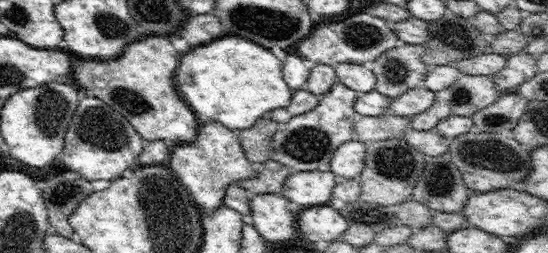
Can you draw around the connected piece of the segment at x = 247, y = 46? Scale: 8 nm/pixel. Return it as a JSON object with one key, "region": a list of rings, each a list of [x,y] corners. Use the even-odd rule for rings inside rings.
{"region":[[[226,37],[218,41],[210,41],[208,45],[200,45],[186,53],[176,69],[176,85],[184,95],[186,103],[194,109],[196,119],[204,121],[220,121],[228,129],[250,129],[263,115],[269,115],[273,109],[286,107],[292,99],[293,91],[284,83],[282,62],[278,61],[268,49],[246,41],[242,37]]]}

